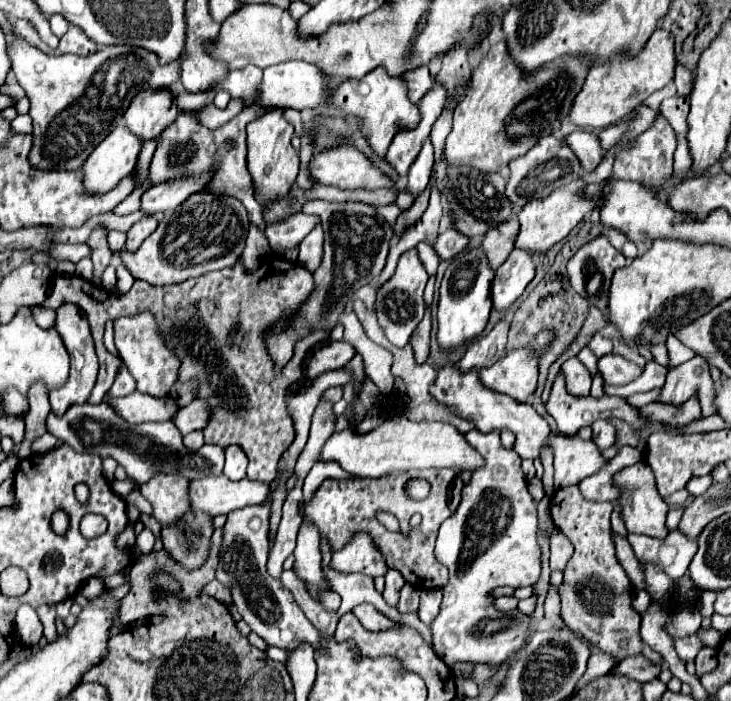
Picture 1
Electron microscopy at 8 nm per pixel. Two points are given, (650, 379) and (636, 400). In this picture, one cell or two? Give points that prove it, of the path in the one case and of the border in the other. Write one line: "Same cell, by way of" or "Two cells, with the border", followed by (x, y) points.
Two cells, with the border (626, 398), (637, 393), (646, 393), (647, 391), (651, 391), (653, 389), (662, 388)

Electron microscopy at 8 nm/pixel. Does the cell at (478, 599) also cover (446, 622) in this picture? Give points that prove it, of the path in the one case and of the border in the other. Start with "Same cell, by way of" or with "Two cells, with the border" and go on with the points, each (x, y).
Same cell, by way of (459, 606)

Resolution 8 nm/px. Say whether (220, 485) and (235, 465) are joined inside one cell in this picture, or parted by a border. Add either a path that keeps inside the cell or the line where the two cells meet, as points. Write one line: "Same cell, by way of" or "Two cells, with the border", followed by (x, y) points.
Two cells, with the border (223, 473), (230, 480), (235, 481), (240, 481), (247, 477)

